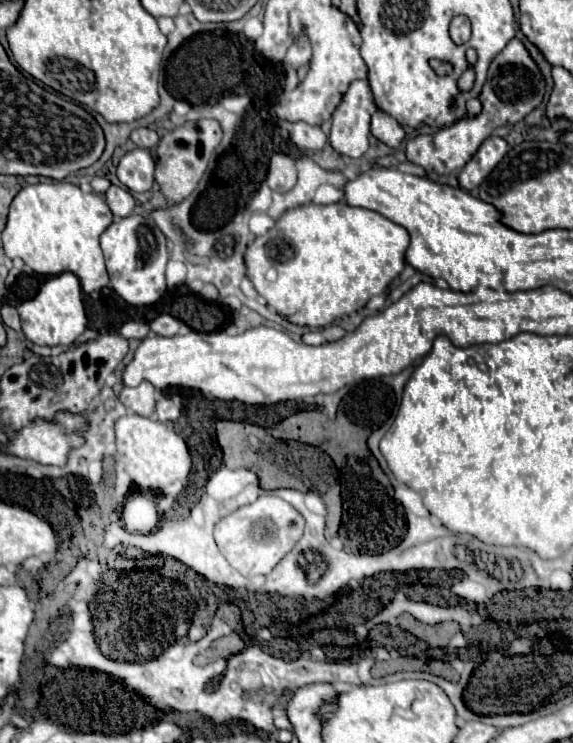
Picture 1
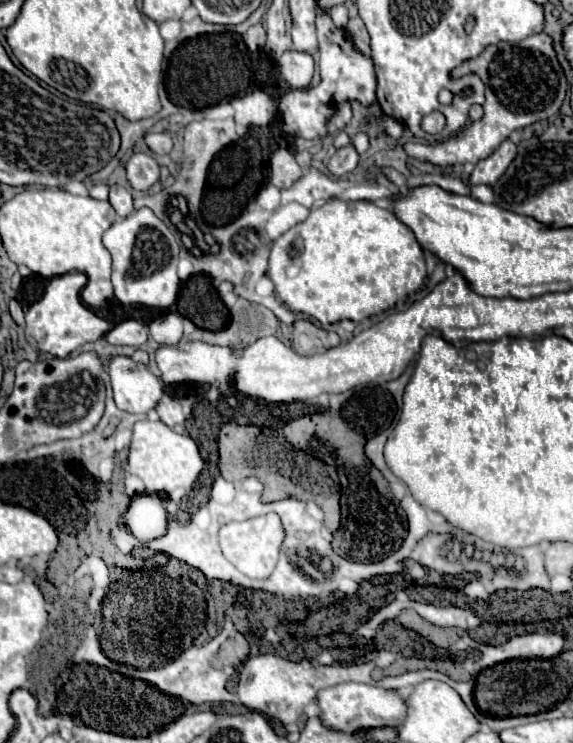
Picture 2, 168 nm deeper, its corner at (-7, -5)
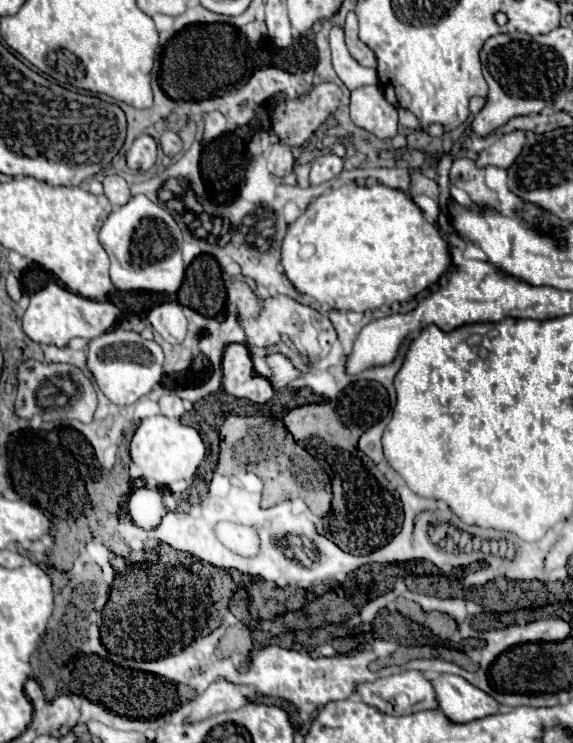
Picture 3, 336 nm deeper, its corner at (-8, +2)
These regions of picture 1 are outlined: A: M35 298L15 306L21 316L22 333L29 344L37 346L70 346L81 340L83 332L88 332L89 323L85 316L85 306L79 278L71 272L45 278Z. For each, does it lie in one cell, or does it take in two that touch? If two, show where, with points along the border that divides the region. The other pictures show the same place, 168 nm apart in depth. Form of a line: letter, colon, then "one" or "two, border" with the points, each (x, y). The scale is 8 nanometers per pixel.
A: one

